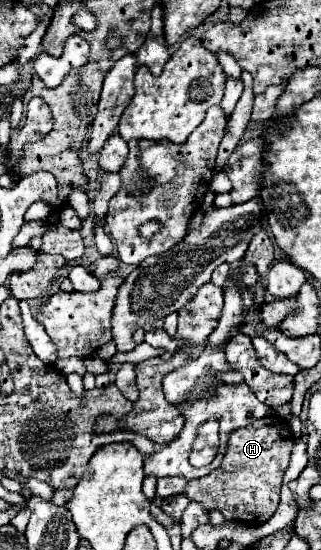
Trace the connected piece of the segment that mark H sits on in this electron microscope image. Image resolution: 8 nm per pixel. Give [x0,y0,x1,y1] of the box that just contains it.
[182,416,294,526]

